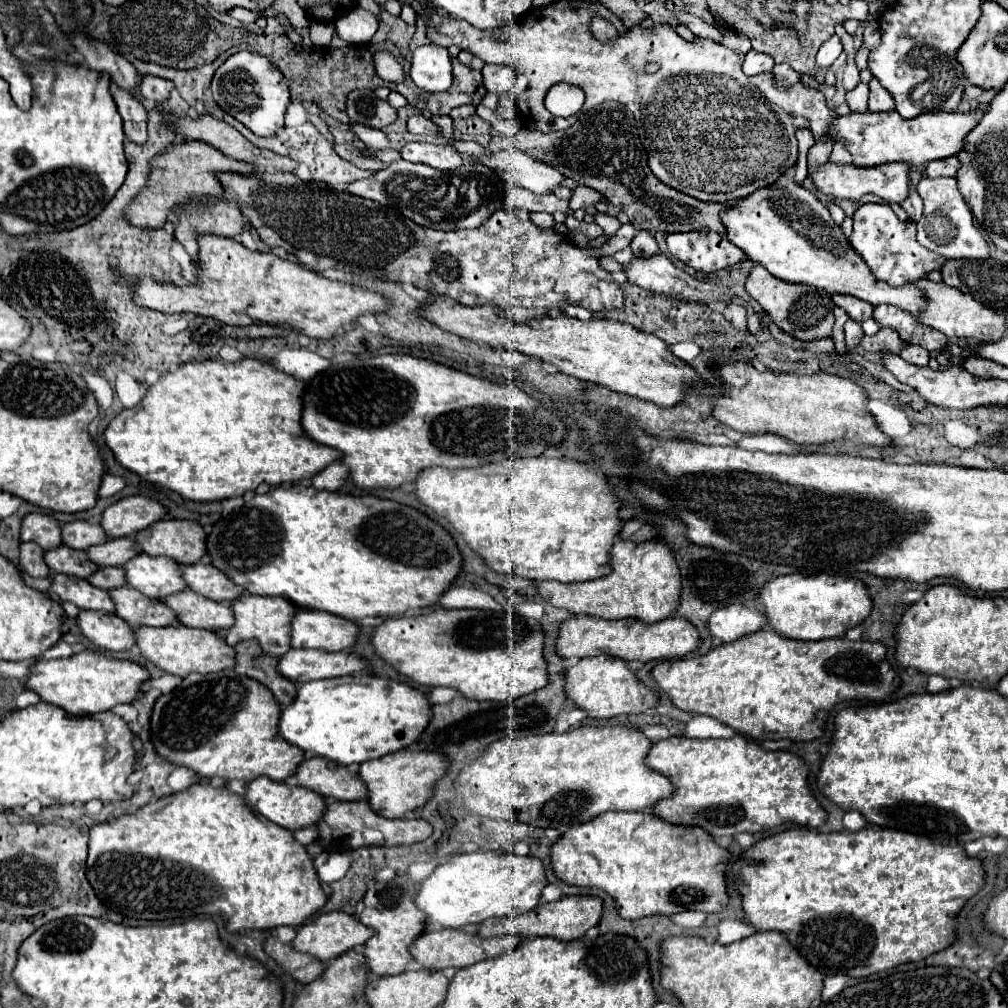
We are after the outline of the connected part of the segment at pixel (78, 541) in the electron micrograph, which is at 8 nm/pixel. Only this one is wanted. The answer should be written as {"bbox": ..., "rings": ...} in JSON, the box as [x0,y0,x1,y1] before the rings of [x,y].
{"bbox":[62,521,106,549],"rings":[[[72,521],[62,527],[62,545],[68,545],[72,549],[88,549],[92,545],[104,543],[106,533],[98,523],[86,523],[86,521]]]}

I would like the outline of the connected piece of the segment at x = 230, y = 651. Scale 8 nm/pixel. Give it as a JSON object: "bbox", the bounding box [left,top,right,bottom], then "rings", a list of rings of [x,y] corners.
{"bbox":[134,625,236,677],"rings":[[[168,625],[168,627],[138,627],[134,629],[134,639],[136,639],[136,647],[140,649],[140,653],[152,661],[158,669],[170,673],[170,675],[178,675],[178,677],[186,677],[190,673],[214,673],[214,671],[224,671],[234,667],[234,657],[236,651],[234,647],[226,645],[222,639],[216,637],[216,633],[212,631],[204,631],[204,629],[188,629],[182,625]]]}

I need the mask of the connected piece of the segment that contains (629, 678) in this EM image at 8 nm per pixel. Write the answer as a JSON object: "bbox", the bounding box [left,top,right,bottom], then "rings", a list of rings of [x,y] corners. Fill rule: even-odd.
{"bbox":[564,657,658,719],"rings":[[[586,657],[580,659],[574,667],[566,671],[566,685],[564,685],[566,697],[580,709],[588,713],[592,719],[610,719],[616,715],[630,715],[630,713],[644,713],[646,709],[654,707],[658,697],[654,691],[644,687],[636,679],[636,675],[626,667],[624,661],[618,657]]]}

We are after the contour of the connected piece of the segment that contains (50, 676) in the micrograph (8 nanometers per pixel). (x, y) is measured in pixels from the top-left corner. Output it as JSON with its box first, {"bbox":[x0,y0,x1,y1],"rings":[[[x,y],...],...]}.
{"bbox":[26,651,148,715],"rings":[[[82,651],[68,659],[36,659],[26,677],[26,689],[38,693],[42,701],[62,707],[70,715],[94,715],[110,711],[120,703],[132,703],[138,695],[138,685],[146,679],[148,671],[132,661],[120,661],[94,651]]]}

